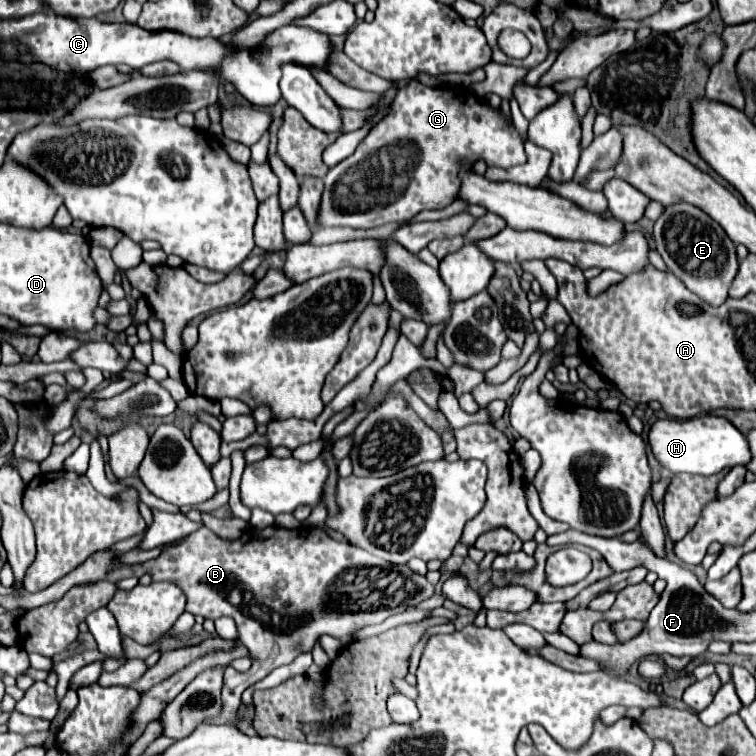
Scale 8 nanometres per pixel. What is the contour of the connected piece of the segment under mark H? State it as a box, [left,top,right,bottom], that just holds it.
[649,415,751,475]

